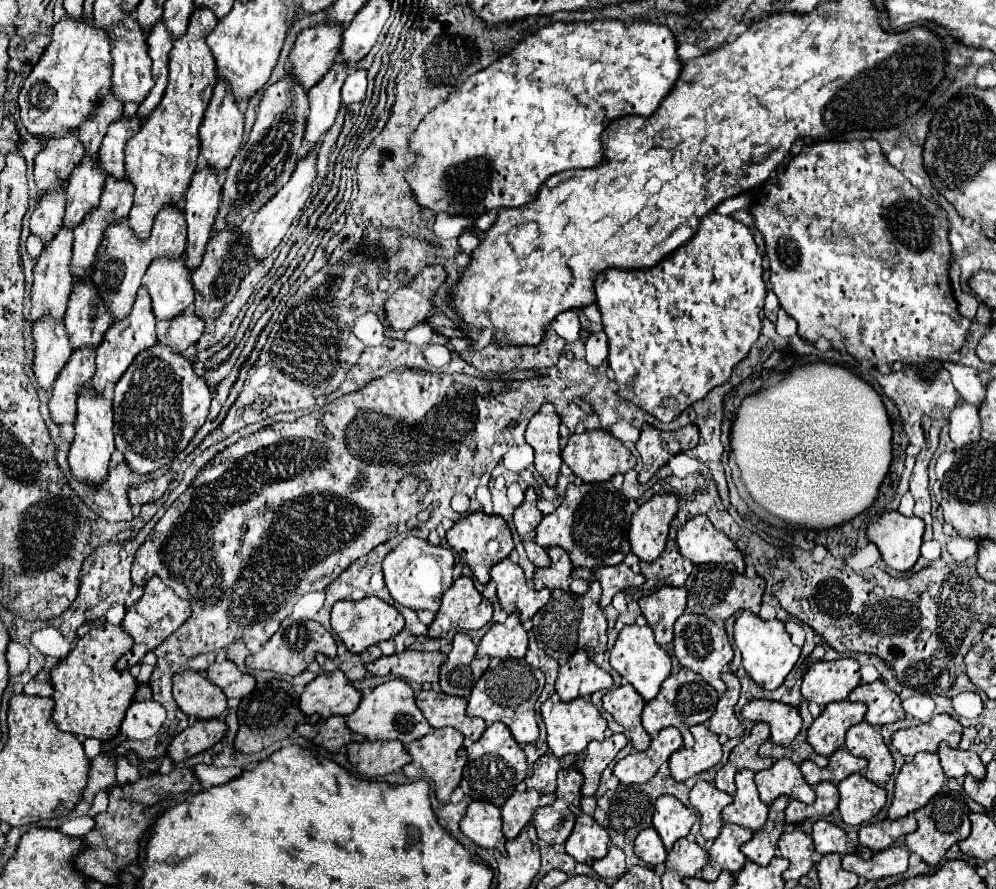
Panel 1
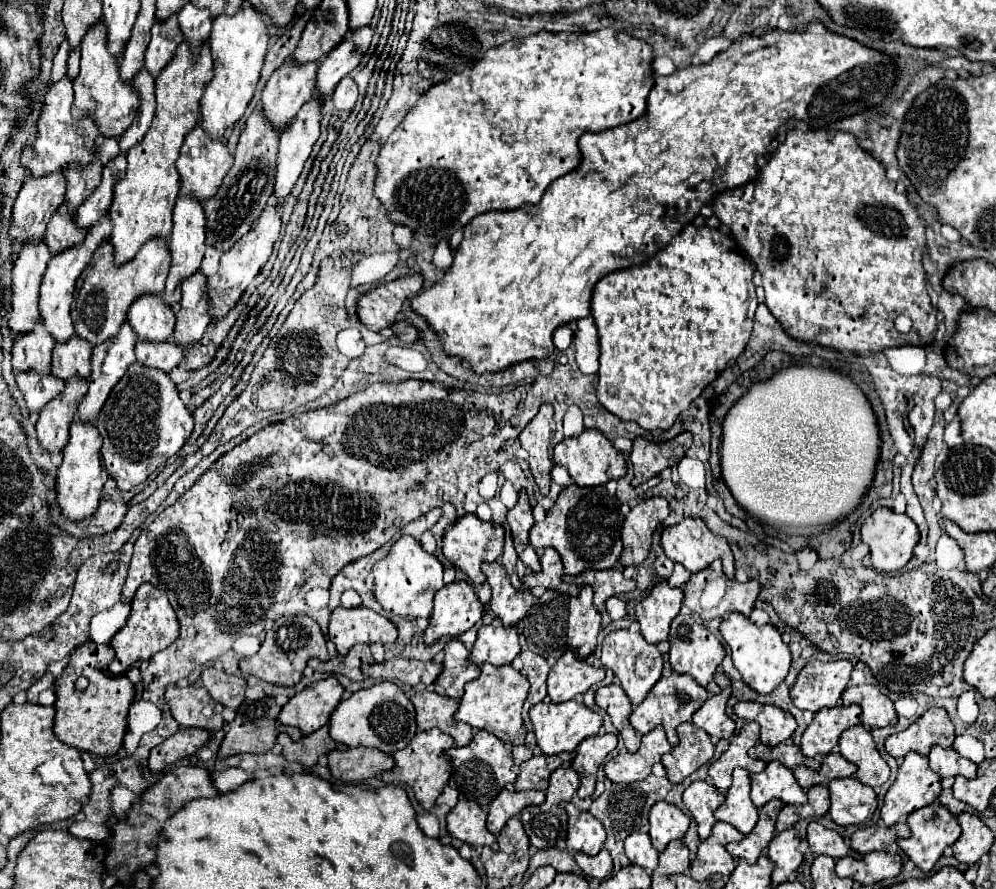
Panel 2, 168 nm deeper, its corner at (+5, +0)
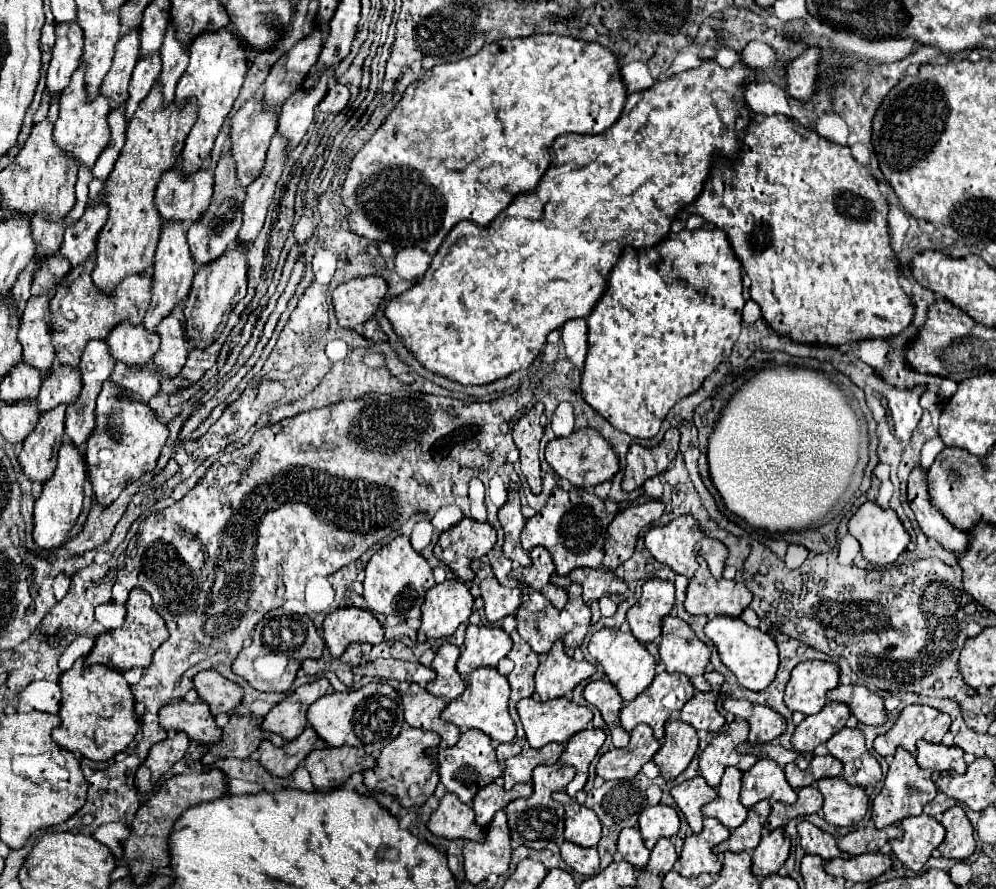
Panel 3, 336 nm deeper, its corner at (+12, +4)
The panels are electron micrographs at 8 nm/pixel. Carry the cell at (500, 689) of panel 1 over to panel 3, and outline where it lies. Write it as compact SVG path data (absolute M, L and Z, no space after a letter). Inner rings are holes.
M479 668L473 670L469 676L465 676L465 692L447 704L447 708L441 712L441 718L453 722L461 730L471 728L483 730L495 742L511 742L515 738L515 724L509 716L507 702L509 702L507 678L501 676L495 668Z

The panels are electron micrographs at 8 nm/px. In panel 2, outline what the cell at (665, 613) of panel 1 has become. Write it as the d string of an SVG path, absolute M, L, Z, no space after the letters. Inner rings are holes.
M660 582L636 604L636 620L640 622L640 632L646 642L658 644L668 638L670 622L678 616L682 600L682 588L670 588L666 582Z

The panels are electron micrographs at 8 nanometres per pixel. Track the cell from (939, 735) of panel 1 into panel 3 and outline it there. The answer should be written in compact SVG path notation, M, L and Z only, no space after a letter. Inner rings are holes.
M905 706L893 728L875 738L873 748L879 756L893 756L897 746L915 754L917 740L939 744L949 732L951 718L931 706Z

